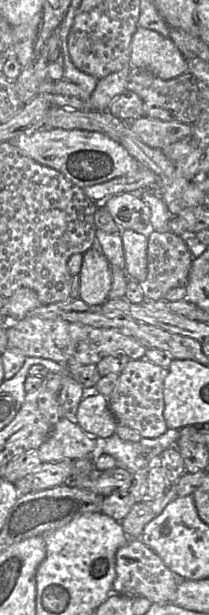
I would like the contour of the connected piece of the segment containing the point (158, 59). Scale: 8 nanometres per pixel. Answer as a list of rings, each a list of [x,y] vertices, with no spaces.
[[[138,26],[131,42],[131,66],[168,80],[188,72],[187,59],[173,41]]]

